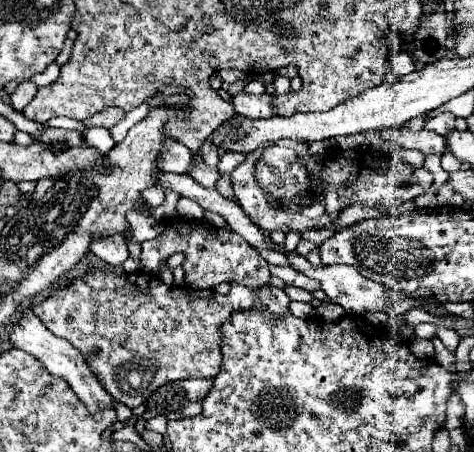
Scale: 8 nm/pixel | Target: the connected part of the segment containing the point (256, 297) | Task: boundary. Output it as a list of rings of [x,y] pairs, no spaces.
[[[105,267],[105,269],[91,269],[75,277],[69,285],[55,289],[45,301],[33,305],[31,309],[53,335],[67,339],[75,349],[83,353],[91,371],[99,375],[99,381],[103,383],[103,387],[113,399],[133,409],[145,403],[145,399],[149,399],[149,395],[157,387],[169,381],[197,379],[197,377],[213,379],[213,375],[217,375],[217,371],[221,369],[219,325],[225,319],[229,319],[231,311],[261,307],[281,317],[283,313],[289,311],[287,305],[289,305],[289,297],[285,295],[285,291],[271,285],[267,293],[267,289],[251,289],[239,283],[231,283],[229,293],[219,295],[215,291],[201,291],[187,285],[157,283],[157,277],[149,277],[143,271],[137,271],[133,275],[133,273],[125,273],[123,267]]]

